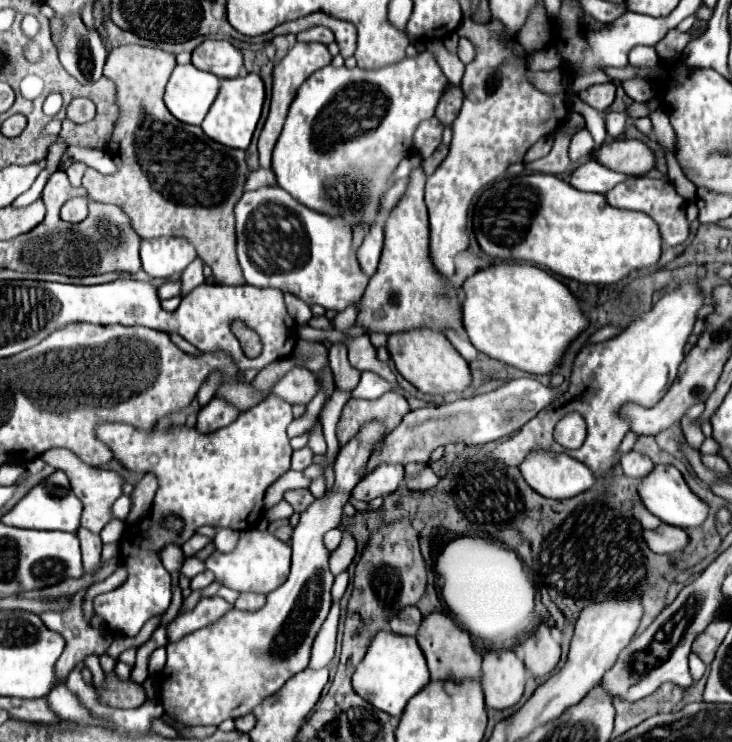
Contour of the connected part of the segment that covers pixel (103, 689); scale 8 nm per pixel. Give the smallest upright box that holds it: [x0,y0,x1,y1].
[96,672,148,708]

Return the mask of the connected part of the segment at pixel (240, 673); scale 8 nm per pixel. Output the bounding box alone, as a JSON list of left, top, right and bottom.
[160,422,382,726]

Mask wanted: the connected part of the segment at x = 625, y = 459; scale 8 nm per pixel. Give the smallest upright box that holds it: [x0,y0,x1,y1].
[620,452,654,480]

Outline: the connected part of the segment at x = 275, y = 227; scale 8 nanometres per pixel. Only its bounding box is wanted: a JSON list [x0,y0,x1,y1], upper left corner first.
[236,198,368,310]

